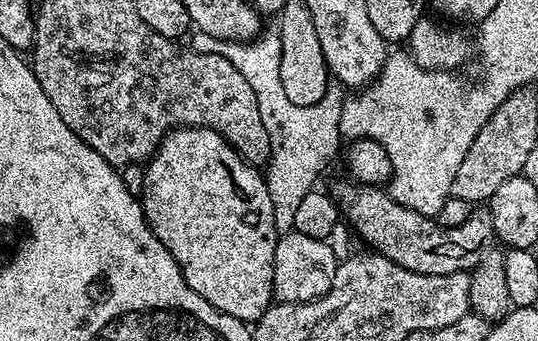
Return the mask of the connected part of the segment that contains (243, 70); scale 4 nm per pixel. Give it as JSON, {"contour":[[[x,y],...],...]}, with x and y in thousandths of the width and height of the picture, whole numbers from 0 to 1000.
{"contour":[[[511,73],[468,120],[418,120],[372,91],[361,94],[353,114],[351,138],[366,155],[407,158],[428,176],[472,267],[489,372],[504,416],[504,455],[491,487],[489,516],[498,543],[498,569],[504,572],[513,672],[522,689],[543,680],[558,598],[572,587],[593,507],[638,422],[634,349],[641,299],[639,258],[630,238],[615,232],[591,302],[548,305],[535,290],[519,211],[524,191],[522,91]]]}

